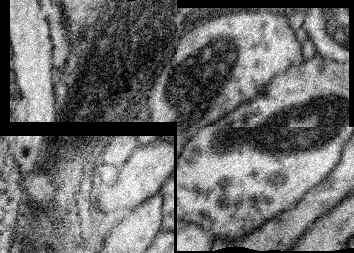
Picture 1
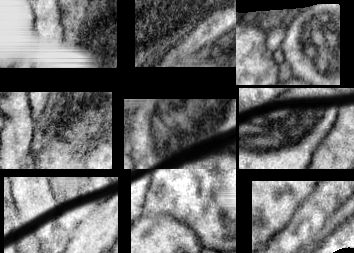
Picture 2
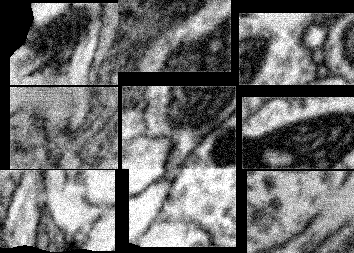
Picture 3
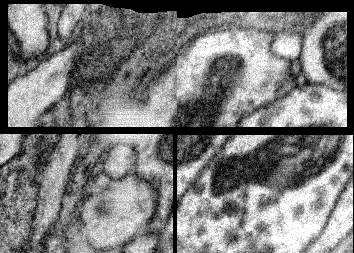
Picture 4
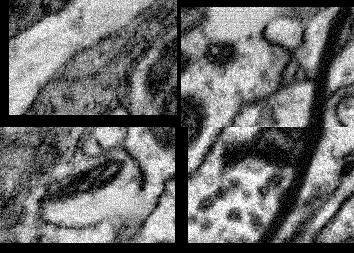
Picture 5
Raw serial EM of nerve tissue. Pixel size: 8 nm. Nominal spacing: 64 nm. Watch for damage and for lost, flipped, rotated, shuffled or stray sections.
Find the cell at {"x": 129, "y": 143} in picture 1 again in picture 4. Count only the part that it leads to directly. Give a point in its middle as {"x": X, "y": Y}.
{"x": 120, "y": 161}

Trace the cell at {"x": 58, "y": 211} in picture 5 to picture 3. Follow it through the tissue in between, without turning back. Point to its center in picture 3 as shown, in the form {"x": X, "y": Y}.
{"x": 110, "y": 179}

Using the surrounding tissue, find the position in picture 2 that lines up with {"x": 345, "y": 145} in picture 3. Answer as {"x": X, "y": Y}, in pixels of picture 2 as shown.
{"x": 310, "y": 117}

